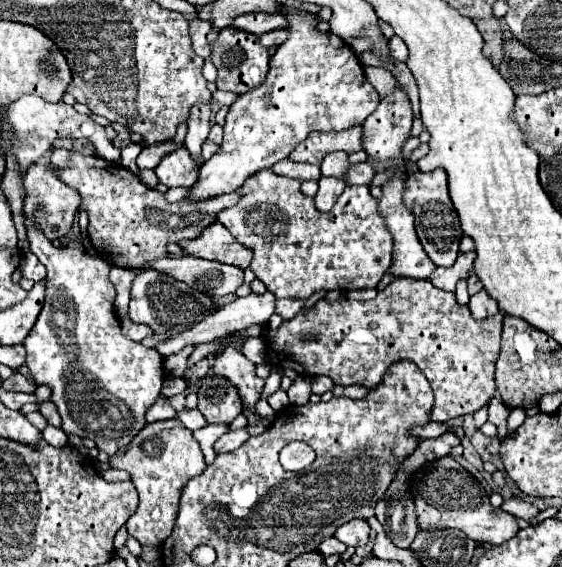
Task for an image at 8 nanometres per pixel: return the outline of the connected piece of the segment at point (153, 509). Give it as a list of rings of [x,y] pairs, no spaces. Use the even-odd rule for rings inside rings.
[[[180,419],[148,423],[132,439],[130,445],[126,445],[124,449],[120,449],[116,455],[110,457],[108,465],[114,469],[128,471],[132,483],[138,489],[140,505],[138,511],[128,519],[126,529],[136,541],[140,541],[140,545],[148,547],[156,547],[170,537],[182,489],[190,479],[194,479],[206,469],[198,441],[192,437],[192,431],[182,425]]]

